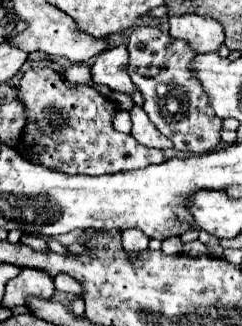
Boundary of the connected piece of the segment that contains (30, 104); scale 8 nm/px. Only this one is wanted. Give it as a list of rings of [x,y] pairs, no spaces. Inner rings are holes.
[[[35,66],[23,74],[17,100],[23,102],[27,116],[17,146],[29,162],[67,174],[101,176],[167,160],[161,150],[145,148],[129,134],[121,134],[113,128],[117,104],[111,98],[103,98],[87,84],[67,86],[63,76],[49,66]]]

